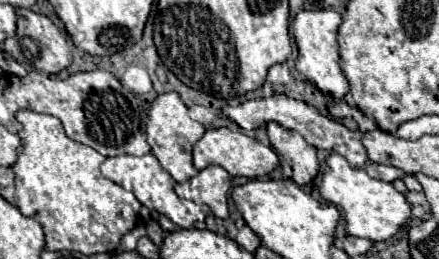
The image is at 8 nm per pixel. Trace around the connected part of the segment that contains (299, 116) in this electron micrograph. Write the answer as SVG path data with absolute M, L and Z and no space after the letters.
M274 94L270 98L260 98L260 100L246 100L242 104L236 104L236 106L230 106L226 104L222 108L222 114L236 122L240 128L244 128L246 132L258 128L258 126L266 126L268 122L278 122L280 126L288 128L288 130L296 130L304 136L304 140L316 148L324 148L328 152L338 152L340 156L344 156L352 166L356 168L364 168L368 172L368 176L372 178L378 178L378 180L384 180L384 182L392 182L396 178L404 178L404 172L394 168L394 166L382 166L382 164L374 164L368 160L366 156L366 148L362 146L362 132L352 132L348 130L342 122L334 120L334 118L328 118L328 116L322 116L314 106L308 106L304 102L298 102L298 100L292 100L288 96L282 96L282 94Z

